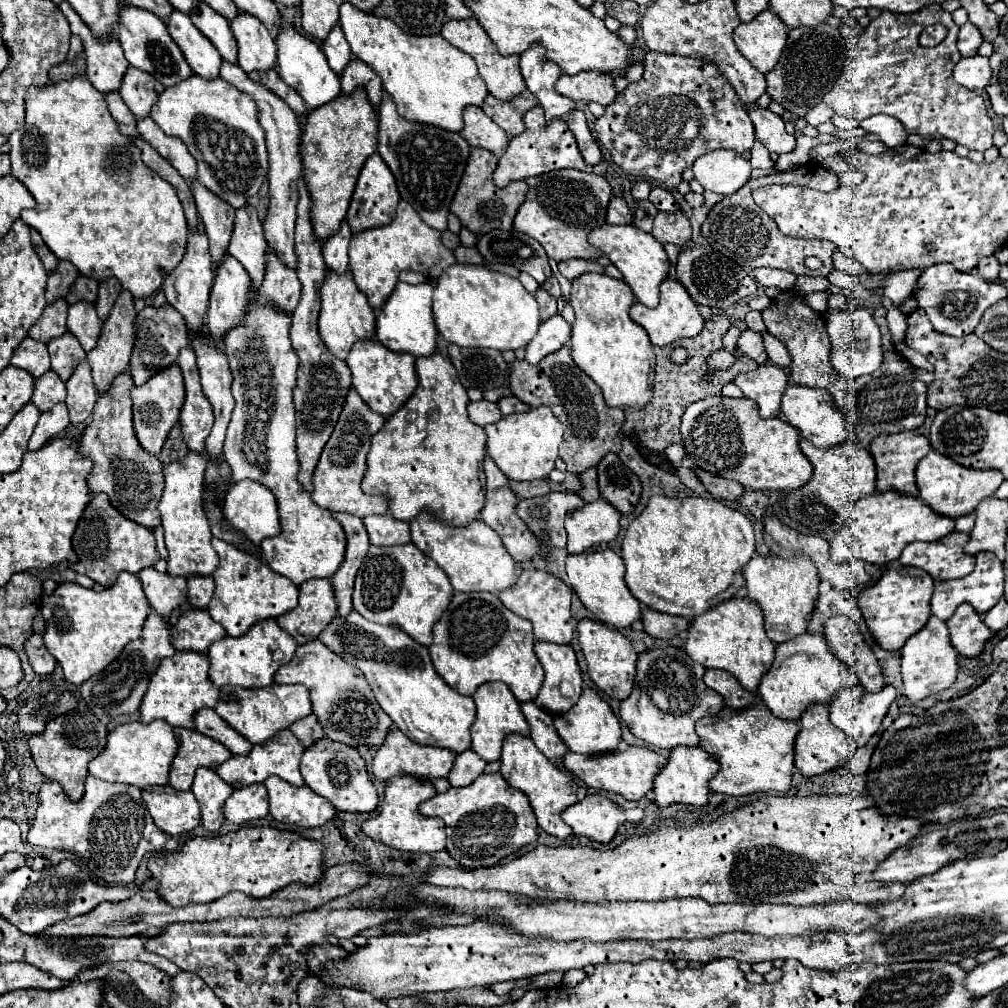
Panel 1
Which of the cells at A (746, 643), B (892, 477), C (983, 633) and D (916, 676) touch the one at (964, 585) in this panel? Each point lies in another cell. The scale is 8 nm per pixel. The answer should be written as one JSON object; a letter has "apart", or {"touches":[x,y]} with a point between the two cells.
{"A":"apart","B":"apart","C":{"touches":[970,605]},"D":{"touches":[938,617]}}

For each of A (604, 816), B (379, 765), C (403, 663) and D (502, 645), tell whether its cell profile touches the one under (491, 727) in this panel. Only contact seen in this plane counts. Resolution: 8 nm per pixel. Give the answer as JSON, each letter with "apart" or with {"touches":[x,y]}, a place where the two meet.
{"A":"apart","B":"apart","C":{"touches":[473,721]},"D":{"touches":[500,681]}}

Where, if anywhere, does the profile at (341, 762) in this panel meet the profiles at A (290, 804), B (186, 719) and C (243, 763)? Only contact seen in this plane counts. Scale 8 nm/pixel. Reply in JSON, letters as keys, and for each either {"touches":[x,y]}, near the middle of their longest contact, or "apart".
{"A":{"touches":[321,796]},"B":"apart","C":{"touches":[299,767]}}

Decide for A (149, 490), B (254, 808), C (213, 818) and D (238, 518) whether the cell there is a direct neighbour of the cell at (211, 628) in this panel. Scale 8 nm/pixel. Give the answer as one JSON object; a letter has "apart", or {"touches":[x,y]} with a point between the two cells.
{"A":"apart","B":"apart","C":"apart","D":"apart"}

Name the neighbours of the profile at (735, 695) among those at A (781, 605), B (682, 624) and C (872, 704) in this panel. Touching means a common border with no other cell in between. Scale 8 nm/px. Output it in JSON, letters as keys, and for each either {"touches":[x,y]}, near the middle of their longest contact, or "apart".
{"A":"apart","B":"apart","C":"apart"}

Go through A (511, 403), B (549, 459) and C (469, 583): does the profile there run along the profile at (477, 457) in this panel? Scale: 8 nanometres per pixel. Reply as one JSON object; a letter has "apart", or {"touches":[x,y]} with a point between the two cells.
{"A":"apart","B":{"touches":[478,425]},"C":{"touches":[442,519]}}

